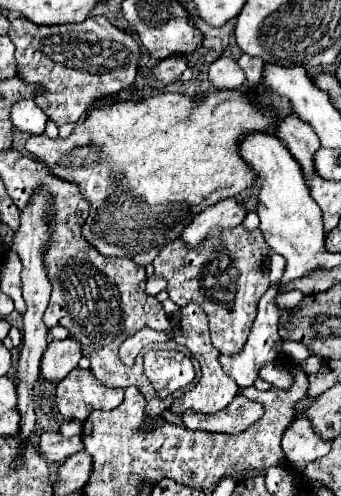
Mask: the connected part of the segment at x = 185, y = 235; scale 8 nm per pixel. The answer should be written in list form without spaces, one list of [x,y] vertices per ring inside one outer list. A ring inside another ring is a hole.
[[[230,197],[230,199],[218,201],[216,205],[206,207],[202,213],[194,217],[194,221],[182,231],[182,241],[186,243],[186,247],[194,247],[202,243],[214,227],[232,229],[240,225],[244,217],[246,217],[246,207],[240,199]]]

